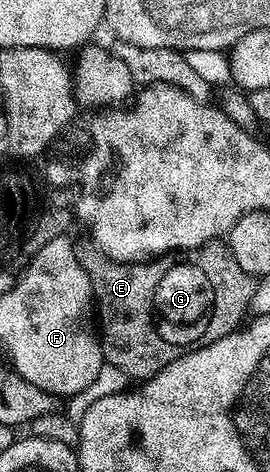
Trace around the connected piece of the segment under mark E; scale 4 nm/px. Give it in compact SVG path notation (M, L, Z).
M213 242L210 244L203 244L201 250L204 252L204 266L208 268L208 276L212 278L212 304L208 308L214 308L214 312L204 312L202 322L198 328L194 330L182 330L184 334L176 334L176 336L184 336L184 340L180 342L172 342L172 340L160 340L158 328L154 328L152 322L152 314L150 314L150 330L142 328L144 322L140 324L138 318L138 326L136 326L136 306L138 310L148 310L152 304L152 288L154 288L154 268L156 268L156 258L147 262L133 262L131 264L119 264L117 260L111 260L108 256L101 254L99 248L95 246L88 246L85 252L79 253L82 266L86 270L86 274L92 283L92 295L94 297L95 307L98 309L98 335L100 337L100 348L104 352L104 362L110 363L113 366L118 366L119 369L124 370L128 377L133 381L143 382L149 376L158 374L166 366L170 366L170 362L174 362L179 356L186 353L184 346L188 346L190 342L218 342L222 338L226 338L230 333L237 331L241 327L242 321L240 319L244 316L244 311L249 311L252 303L252 289L254 287L253 277L246 274L246 270L242 270L242 266L238 266L238 262L234 262L234 258L230 254L227 243Z

